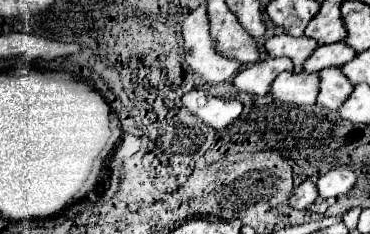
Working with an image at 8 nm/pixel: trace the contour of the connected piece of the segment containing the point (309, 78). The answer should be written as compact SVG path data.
M281 72L273 84L269 94L281 102L305 106L305 104L315 104L317 96L317 74L309 72Z

